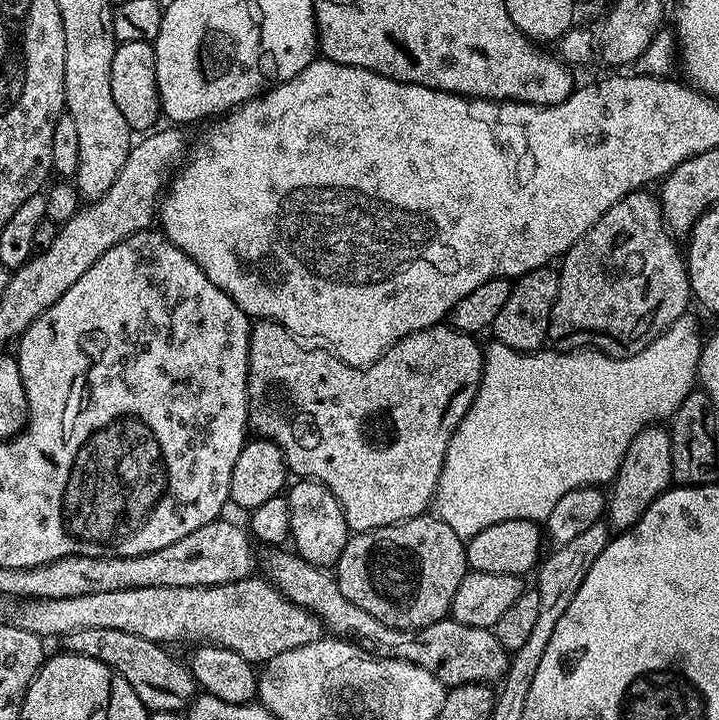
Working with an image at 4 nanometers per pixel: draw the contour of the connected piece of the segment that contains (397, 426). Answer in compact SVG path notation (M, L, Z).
M256 320L250 334L250 354L248 355L248 426L259 439L274 442L282 450L284 461L288 463L289 473L293 477L305 480L317 480L334 494L342 506L344 517L353 533L369 532L375 528L385 528L391 524L400 524L415 516L423 516L429 511L436 495L438 478L446 458L446 450L454 430L462 422L464 415L476 397L480 388L480 379L484 376L484 354L481 345L476 345L477 337L441 322L432 328L418 330L398 343L390 345L383 356L379 356L369 368L355 368L339 360L334 354L322 348L309 346L301 342L280 324L273 320Z

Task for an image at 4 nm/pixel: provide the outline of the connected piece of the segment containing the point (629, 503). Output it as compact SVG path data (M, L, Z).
M649 426L642 429L632 441L626 450L626 454L622 458L622 466L618 470L616 479L610 485L610 495L607 497L606 520L609 525L617 533L622 533L627 528L632 528L638 522L638 518L642 518L644 511L652 505L657 498L667 492L672 479L672 434L667 427L664 426Z

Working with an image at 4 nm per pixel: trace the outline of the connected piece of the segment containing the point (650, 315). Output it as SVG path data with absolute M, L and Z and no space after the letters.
M648 190L631 192L619 200L563 257L564 265L558 268L560 285L554 310L550 314L547 343L558 352L595 350L607 356L633 356L638 354L658 334L678 322L693 303L692 287L688 281L685 253L676 246L673 233L669 232L659 199Z

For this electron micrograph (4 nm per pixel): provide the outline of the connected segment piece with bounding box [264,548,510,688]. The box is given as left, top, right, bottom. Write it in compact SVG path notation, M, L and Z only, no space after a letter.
M275 549L266 560L267 579L288 600L315 614L325 629L335 637L351 640L363 652L380 660L406 661L434 674L445 687L501 681L508 670L510 654L498 642L491 629L462 626L457 620L445 618L418 632L399 631L378 622L372 614L356 606L341 593L335 577L315 564L308 564L293 551Z

